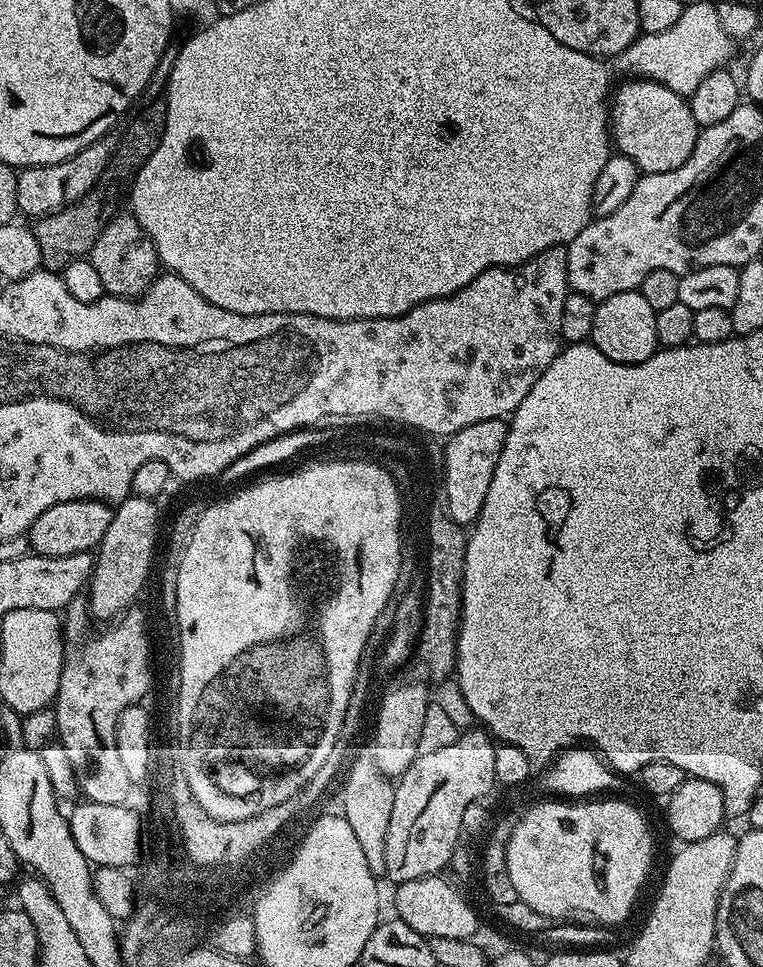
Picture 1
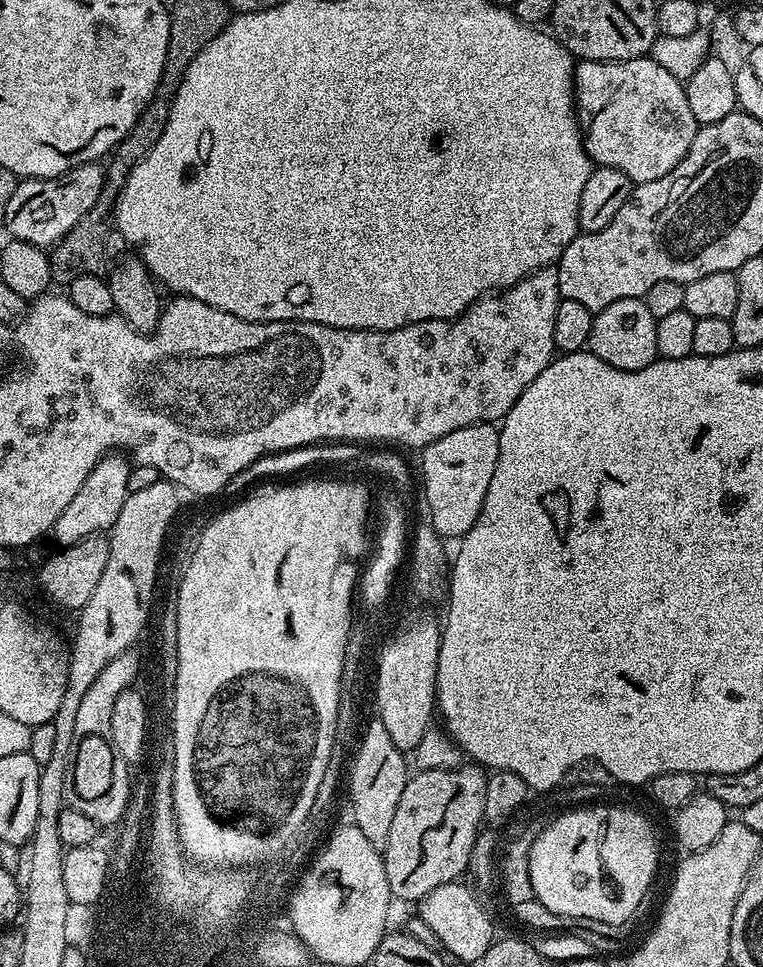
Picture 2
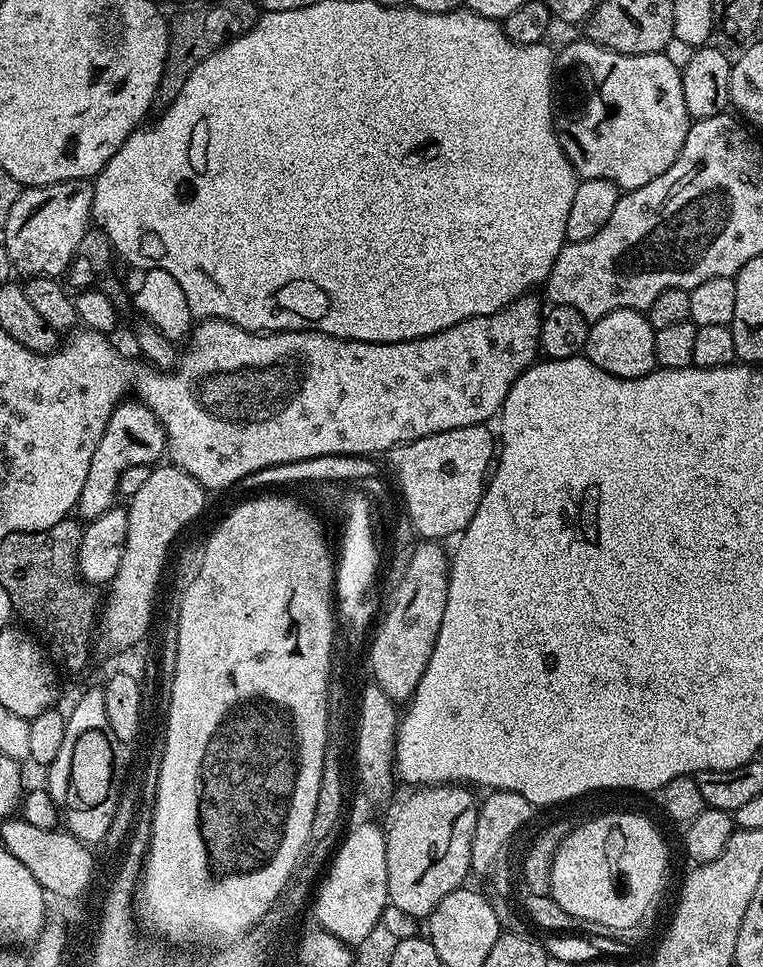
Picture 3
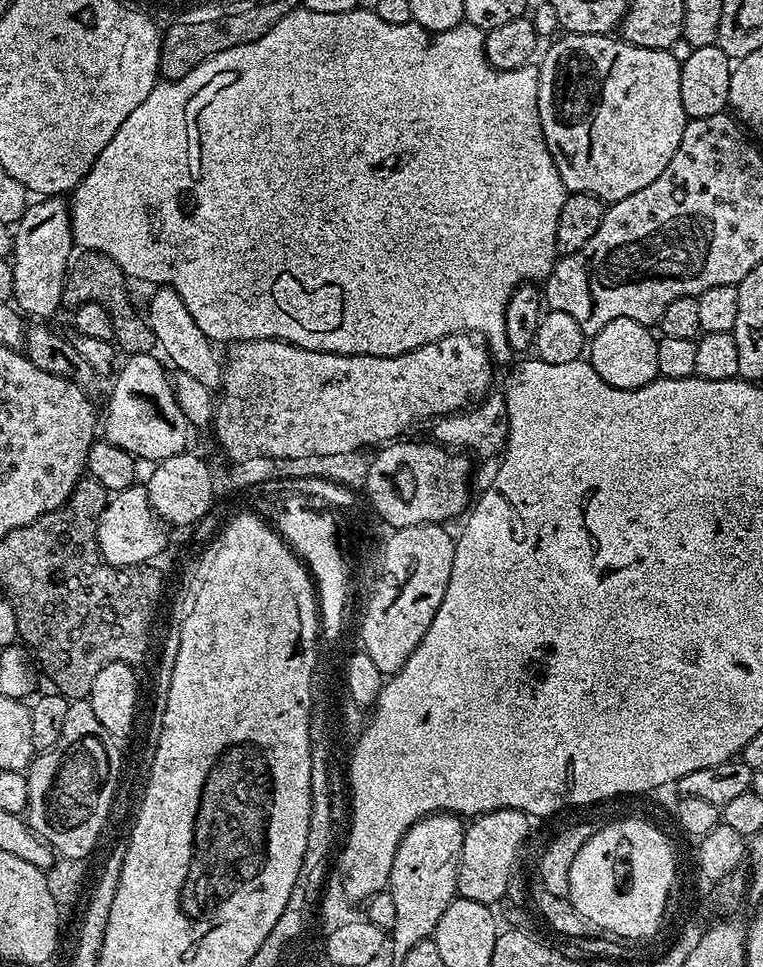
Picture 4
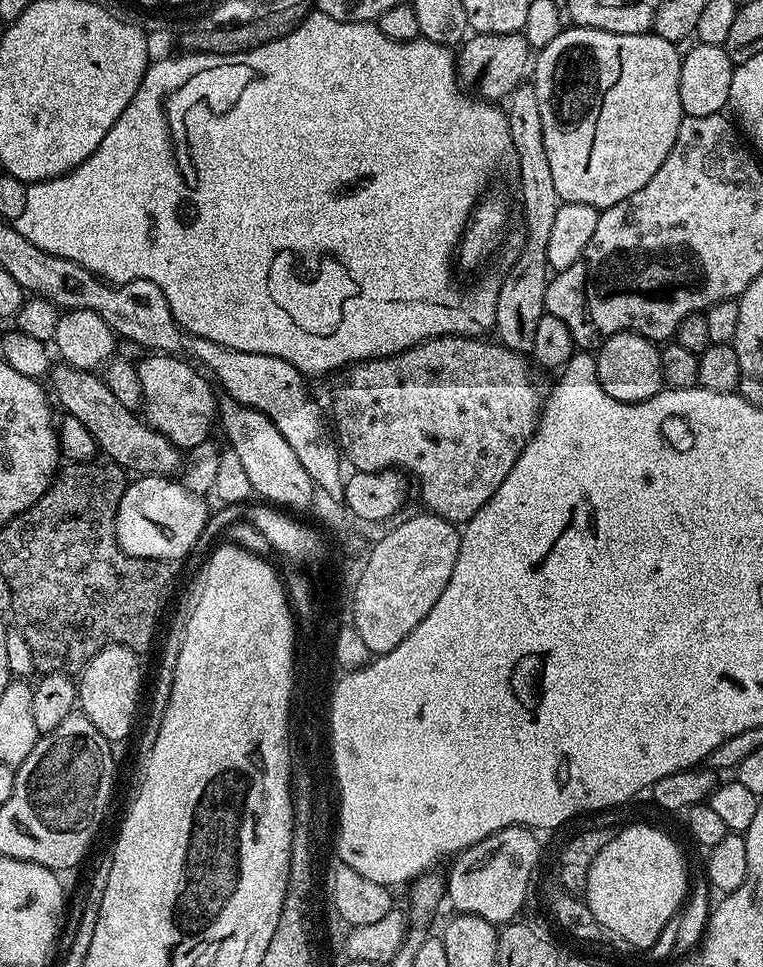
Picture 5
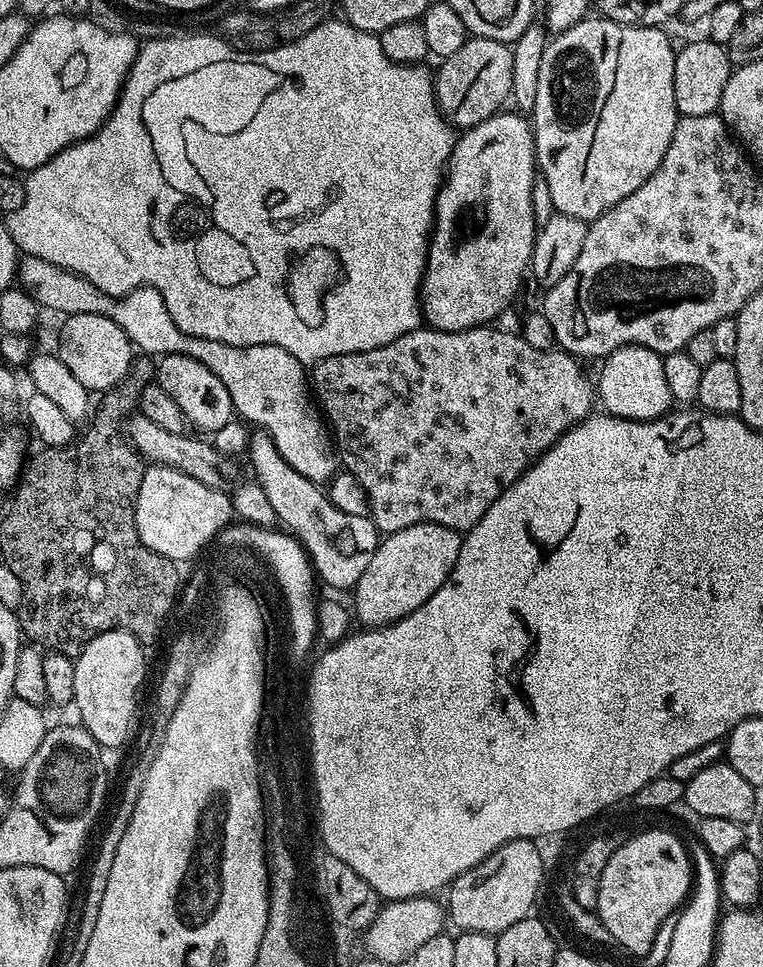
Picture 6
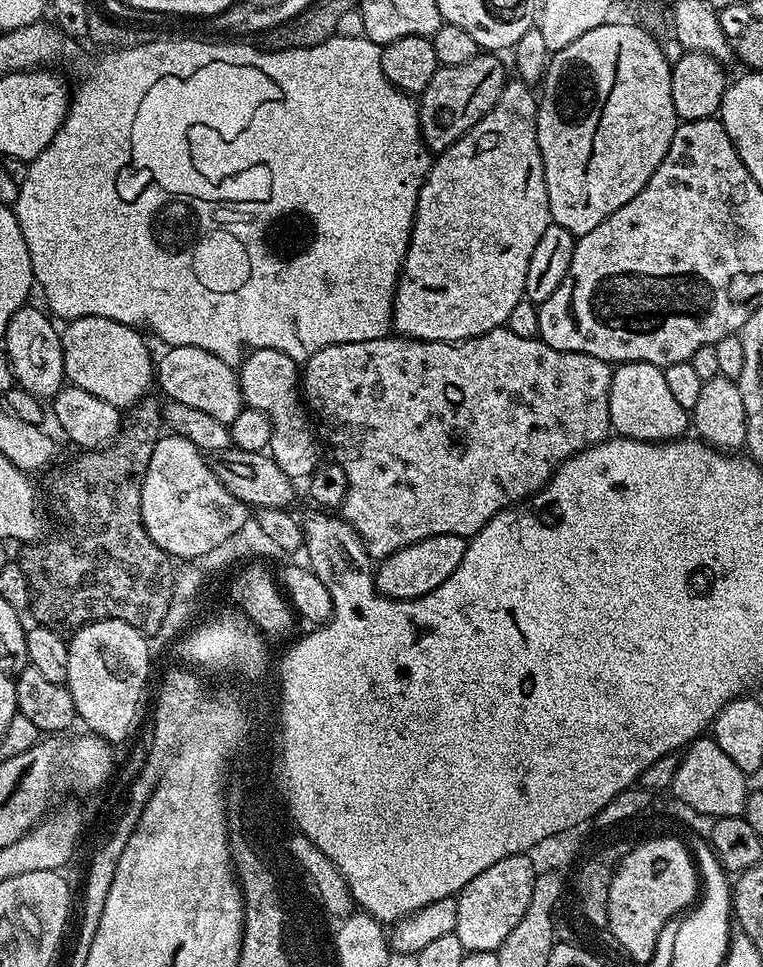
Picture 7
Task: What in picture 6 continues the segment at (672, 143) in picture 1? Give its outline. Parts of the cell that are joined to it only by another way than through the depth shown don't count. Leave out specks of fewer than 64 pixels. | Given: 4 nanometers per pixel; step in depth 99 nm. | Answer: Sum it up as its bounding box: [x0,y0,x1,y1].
[530,18,678,222]

